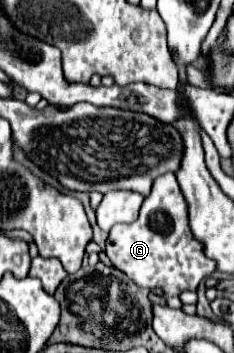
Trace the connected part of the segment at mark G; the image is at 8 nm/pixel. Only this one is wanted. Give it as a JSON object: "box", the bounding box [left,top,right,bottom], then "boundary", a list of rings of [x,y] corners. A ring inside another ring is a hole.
{"box":[105,172,217,296],"boundary":[[[173,172],[155,178],[149,196],[141,206],[139,218],[131,224],[117,224],[107,238],[105,254],[115,268],[127,274],[137,286],[161,286],[165,296],[179,296],[185,290],[195,290],[201,280],[211,276],[217,266],[205,256],[203,244],[191,234],[187,218],[187,200]]]}

